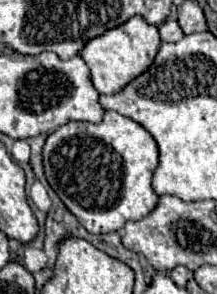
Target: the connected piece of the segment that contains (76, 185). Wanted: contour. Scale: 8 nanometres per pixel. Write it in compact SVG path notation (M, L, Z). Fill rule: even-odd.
M106 110L100 124L90 122L68 122L58 130L50 132L42 150L44 176L52 190L60 196L64 206L78 218L78 222L92 234L116 232L126 220L140 220L158 204L158 194L152 190L152 172L158 166L158 148L154 138L134 120Z

